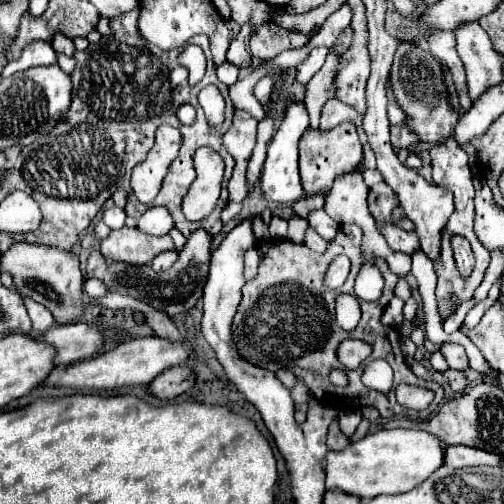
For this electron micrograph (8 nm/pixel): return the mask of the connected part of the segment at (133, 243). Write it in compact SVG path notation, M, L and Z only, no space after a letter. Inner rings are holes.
M120 228L100 242L106 262L124 262L132 266L150 264L160 252L176 250L170 236L148 236L138 228Z

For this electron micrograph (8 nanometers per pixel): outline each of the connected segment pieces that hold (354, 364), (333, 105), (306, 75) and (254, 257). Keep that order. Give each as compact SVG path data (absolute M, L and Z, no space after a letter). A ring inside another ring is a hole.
M344 340L336 354L338 354L338 360L348 368L348 370L356 370L364 358L368 358L372 352L372 346L362 342L362 340Z
M336 98L328 100L328 102L324 104L324 108L322 108L322 130L330 130L330 128L334 128L334 126L338 126L338 124L342 124L342 122L354 122L356 128L358 128L360 138L362 138L364 144L366 144L366 134L364 134L364 130L362 130L362 114L358 114L352 106L342 104L342 102L336 100Z
M312 48L310 54L306 56L306 60L296 68L296 80L306 84L322 68L326 54L328 54L328 48Z
M250 248L250 250L246 252L246 258L244 258L244 262L246 262L246 280L250 280L250 278L254 278L256 270L258 270L258 262L260 262L260 256L258 256L258 252L256 252L254 248Z

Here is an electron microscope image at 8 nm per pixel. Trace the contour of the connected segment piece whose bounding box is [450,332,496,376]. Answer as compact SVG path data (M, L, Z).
M454 332L454 334L450 336L450 340L460 342L460 344L466 348L466 354L468 354L468 360L470 360L470 368L472 368L474 372L478 372L478 374L482 374L482 376L496 376L496 372L494 372L494 370L488 366L488 362L484 360L482 352L480 352L462 332Z

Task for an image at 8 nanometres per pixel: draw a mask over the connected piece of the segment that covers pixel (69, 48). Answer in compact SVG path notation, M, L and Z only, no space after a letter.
M58 36L58 38L54 38L52 46L56 48L56 52L60 52L60 54L66 54L66 56L72 56L72 54L76 52L76 48L74 48L74 42L72 42L70 38L66 38L66 36Z

